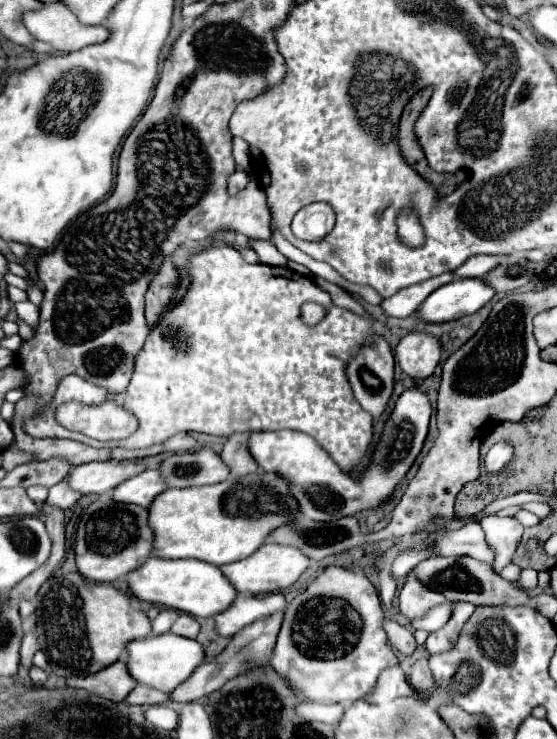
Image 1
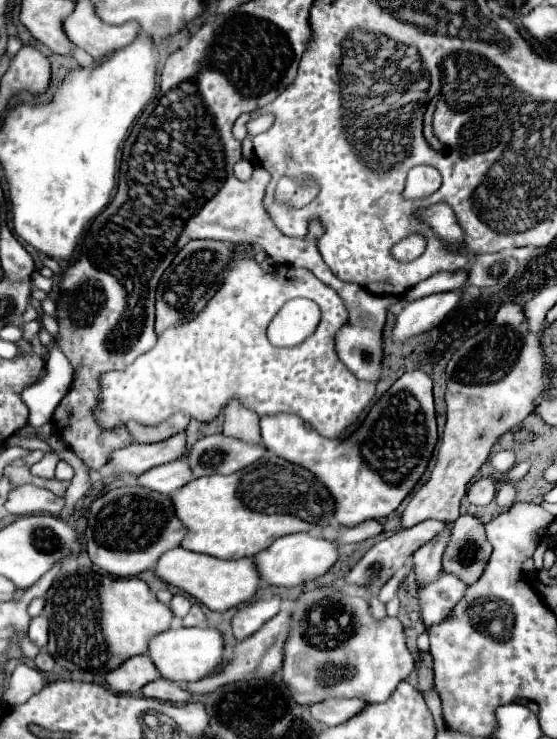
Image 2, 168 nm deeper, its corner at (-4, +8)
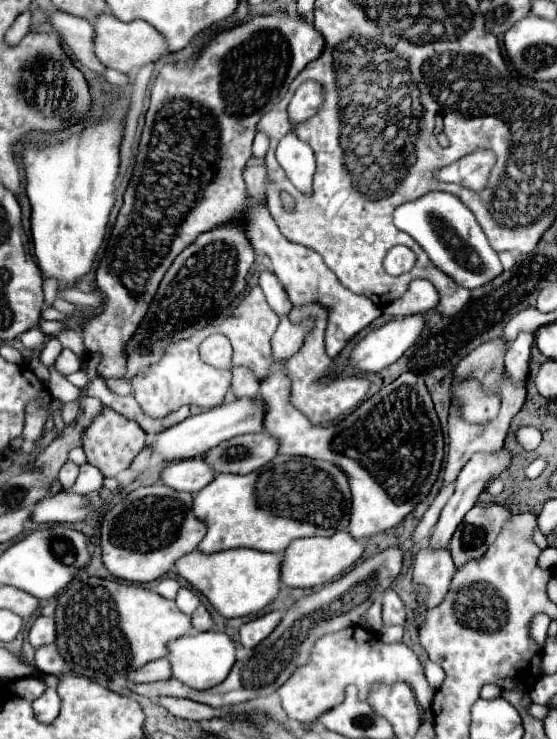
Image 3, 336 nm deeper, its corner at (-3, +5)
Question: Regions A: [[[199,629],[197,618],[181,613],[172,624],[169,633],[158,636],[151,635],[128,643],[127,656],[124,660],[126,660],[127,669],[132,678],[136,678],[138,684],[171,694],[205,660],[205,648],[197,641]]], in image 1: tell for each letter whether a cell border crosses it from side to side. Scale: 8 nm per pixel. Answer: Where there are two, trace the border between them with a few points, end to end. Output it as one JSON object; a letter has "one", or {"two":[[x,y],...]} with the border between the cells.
{"A":{"two":[[170,632],[183,637],[196,640]]}}

